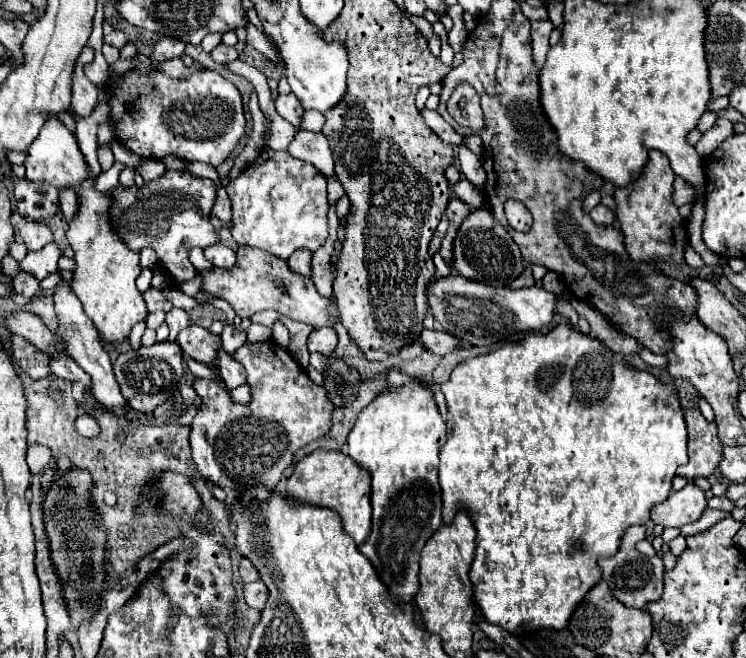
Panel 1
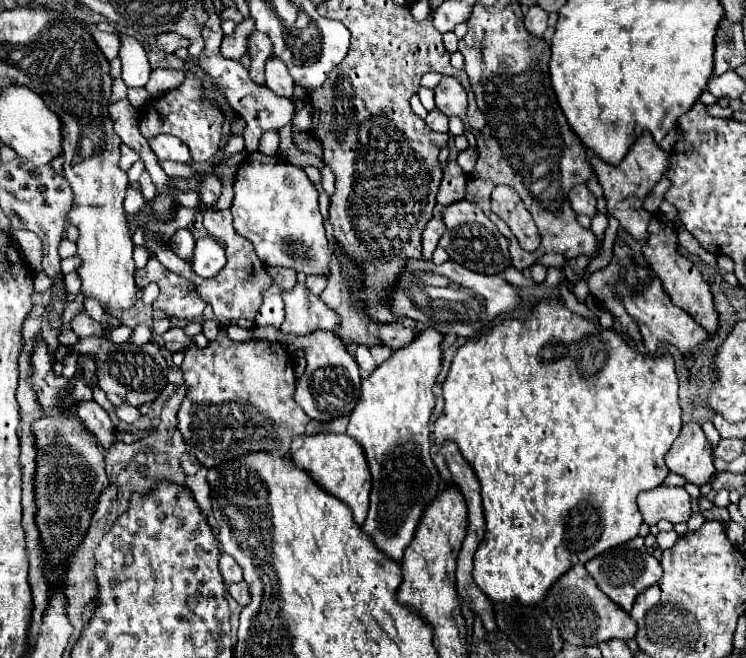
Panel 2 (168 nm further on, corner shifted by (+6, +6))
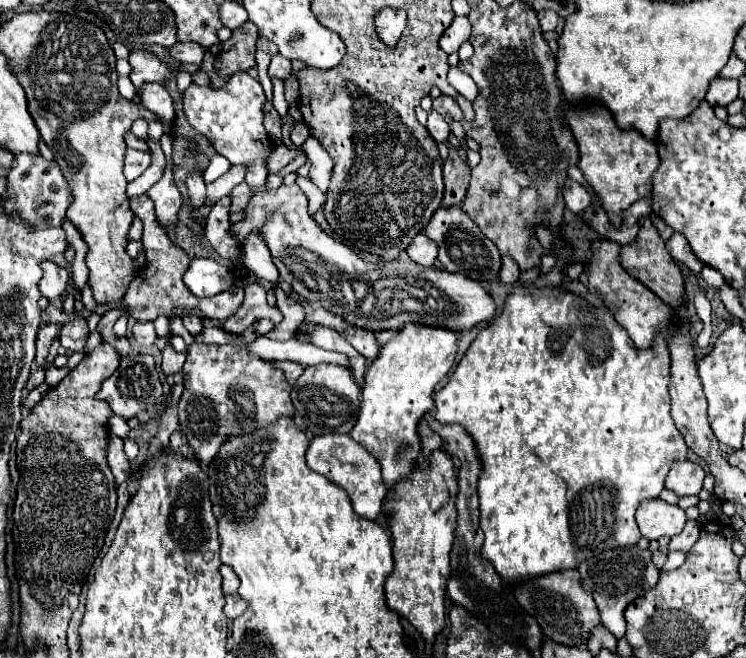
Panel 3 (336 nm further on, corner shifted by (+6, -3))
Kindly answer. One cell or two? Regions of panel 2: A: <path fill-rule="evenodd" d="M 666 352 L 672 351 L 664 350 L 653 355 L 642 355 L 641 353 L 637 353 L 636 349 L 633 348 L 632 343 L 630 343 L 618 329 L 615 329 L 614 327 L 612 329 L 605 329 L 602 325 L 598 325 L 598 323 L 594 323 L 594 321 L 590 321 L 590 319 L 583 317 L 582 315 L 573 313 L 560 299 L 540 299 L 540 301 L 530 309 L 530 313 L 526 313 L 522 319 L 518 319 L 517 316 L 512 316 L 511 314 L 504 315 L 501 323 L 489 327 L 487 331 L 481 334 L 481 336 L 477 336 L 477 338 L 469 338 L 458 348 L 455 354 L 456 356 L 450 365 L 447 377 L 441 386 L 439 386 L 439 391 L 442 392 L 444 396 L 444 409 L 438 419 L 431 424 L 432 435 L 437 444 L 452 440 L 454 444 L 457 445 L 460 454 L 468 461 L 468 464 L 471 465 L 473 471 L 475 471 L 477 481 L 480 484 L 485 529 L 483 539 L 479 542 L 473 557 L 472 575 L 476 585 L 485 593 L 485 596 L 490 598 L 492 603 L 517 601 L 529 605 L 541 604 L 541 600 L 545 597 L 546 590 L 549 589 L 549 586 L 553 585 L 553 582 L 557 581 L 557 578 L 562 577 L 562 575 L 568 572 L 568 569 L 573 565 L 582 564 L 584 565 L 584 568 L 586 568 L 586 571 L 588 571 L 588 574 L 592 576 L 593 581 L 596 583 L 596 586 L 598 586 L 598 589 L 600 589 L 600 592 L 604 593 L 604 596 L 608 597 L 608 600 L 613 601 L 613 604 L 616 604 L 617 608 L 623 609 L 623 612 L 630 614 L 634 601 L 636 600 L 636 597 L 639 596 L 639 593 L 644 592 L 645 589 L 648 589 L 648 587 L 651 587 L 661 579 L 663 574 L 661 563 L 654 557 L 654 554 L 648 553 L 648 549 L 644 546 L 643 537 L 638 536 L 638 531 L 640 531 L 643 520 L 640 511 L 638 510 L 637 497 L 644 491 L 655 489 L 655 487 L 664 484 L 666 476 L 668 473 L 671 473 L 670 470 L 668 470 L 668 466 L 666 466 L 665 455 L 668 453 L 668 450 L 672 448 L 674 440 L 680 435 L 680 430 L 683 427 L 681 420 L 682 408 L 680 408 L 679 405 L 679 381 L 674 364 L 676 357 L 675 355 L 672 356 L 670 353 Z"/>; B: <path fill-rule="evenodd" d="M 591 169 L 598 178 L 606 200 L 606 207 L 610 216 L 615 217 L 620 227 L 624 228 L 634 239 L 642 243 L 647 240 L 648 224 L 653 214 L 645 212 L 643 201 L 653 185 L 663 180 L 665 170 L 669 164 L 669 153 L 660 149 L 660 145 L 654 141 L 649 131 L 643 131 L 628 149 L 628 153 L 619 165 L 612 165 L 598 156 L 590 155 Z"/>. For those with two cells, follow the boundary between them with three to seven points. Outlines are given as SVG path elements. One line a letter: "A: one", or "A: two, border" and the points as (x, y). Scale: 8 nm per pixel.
A: two, border (637, 536), (621, 544), (611, 546), (583, 564)
B: one

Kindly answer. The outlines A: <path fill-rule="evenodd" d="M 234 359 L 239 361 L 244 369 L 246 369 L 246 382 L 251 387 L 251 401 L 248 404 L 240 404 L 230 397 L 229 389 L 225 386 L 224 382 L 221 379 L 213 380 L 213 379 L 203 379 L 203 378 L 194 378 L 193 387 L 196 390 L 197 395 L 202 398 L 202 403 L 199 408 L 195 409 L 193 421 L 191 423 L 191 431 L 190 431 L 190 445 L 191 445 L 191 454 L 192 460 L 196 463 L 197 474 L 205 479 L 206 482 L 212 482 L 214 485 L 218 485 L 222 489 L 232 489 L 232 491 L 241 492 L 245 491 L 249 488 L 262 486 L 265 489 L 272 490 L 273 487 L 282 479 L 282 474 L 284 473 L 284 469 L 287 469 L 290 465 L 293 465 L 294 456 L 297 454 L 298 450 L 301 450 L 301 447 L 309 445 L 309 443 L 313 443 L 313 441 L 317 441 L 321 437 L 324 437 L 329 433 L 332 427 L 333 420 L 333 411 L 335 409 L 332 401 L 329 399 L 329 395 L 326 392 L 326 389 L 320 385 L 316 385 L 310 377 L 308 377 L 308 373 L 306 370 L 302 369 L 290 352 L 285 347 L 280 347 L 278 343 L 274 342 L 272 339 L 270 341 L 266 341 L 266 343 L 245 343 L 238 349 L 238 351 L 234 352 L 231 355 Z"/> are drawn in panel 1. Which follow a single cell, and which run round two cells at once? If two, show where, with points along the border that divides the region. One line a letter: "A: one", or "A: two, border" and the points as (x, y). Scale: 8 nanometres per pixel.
A: one

